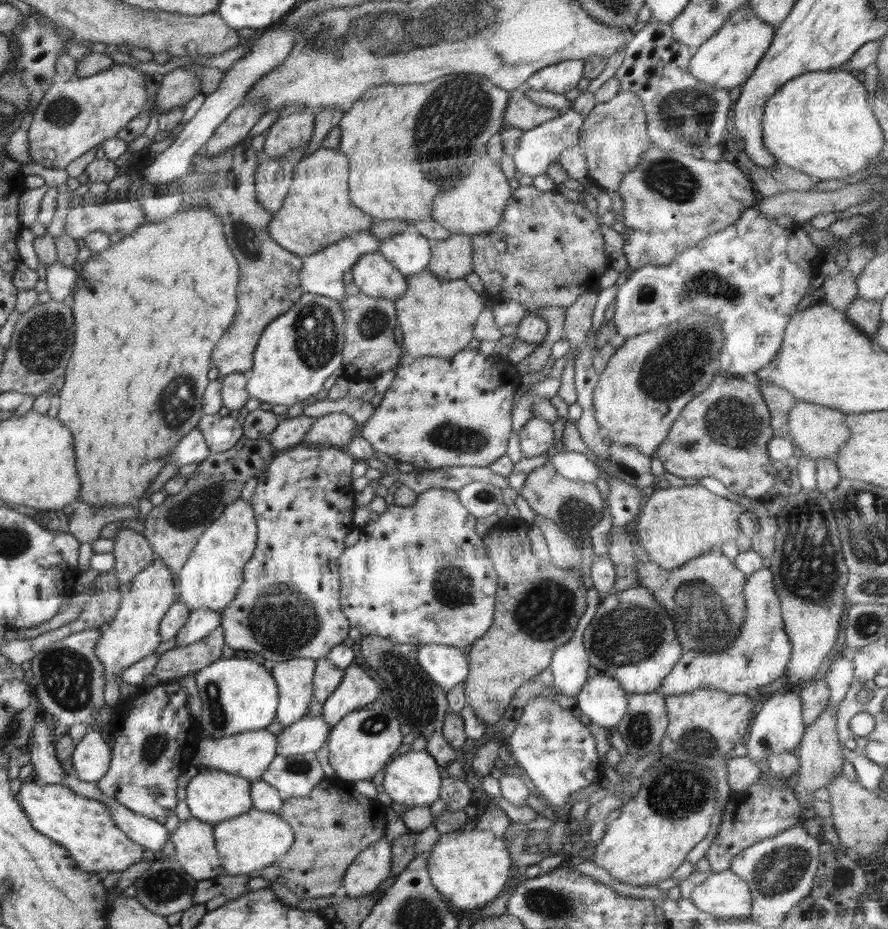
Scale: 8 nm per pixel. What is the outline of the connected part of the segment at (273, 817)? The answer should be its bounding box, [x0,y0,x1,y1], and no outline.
[213,810,294,875]

